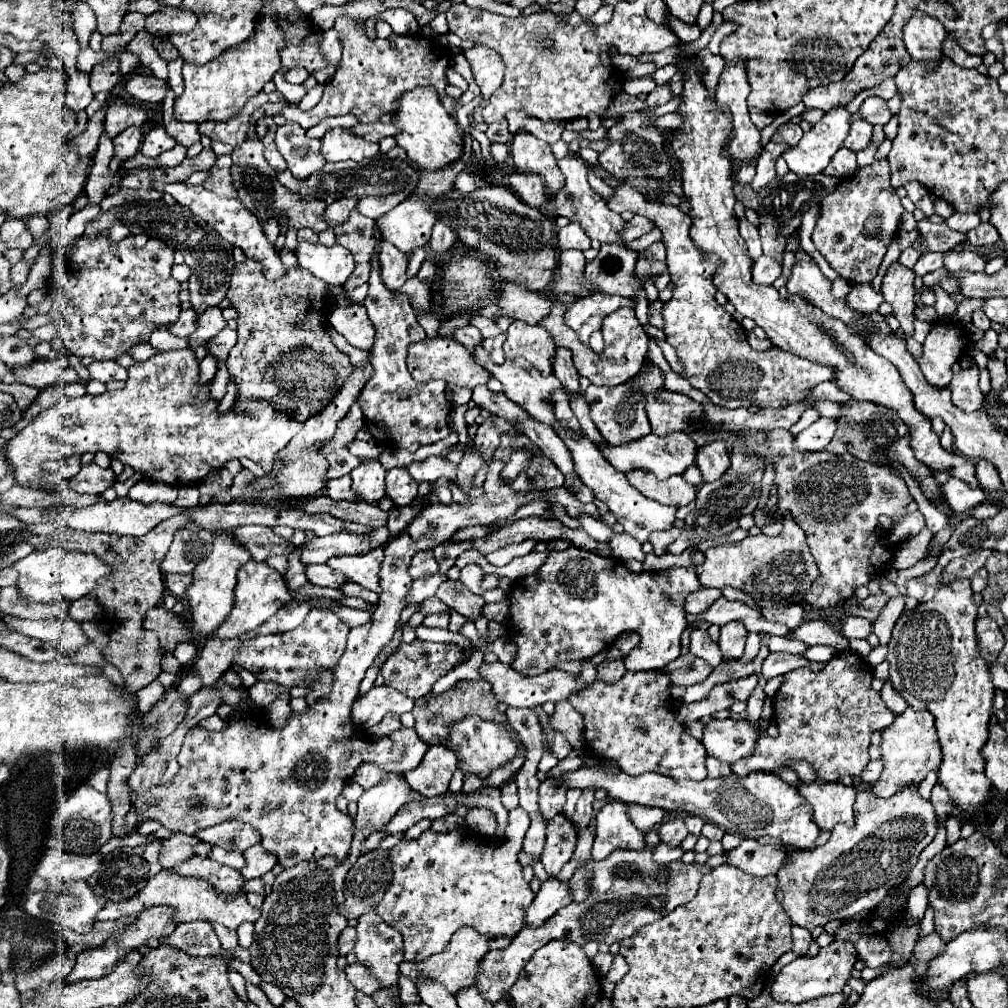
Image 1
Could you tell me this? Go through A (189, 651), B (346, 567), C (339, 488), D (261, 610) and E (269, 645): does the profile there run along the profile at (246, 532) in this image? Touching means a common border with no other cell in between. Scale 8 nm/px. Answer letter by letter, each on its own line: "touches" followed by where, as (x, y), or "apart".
A: apart
B: apart
C: apart
D: touches (257, 561)
E: apart

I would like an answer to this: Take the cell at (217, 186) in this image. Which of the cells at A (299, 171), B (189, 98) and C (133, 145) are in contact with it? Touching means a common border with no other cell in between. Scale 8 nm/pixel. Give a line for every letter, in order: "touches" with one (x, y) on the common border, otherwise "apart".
A: apart
B: apart
C: apart

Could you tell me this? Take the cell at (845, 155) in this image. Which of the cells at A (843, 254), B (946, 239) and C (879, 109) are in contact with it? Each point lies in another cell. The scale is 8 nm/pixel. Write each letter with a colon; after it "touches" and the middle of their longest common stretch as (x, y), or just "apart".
A: touches (849, 177)
B: apart
C: apart

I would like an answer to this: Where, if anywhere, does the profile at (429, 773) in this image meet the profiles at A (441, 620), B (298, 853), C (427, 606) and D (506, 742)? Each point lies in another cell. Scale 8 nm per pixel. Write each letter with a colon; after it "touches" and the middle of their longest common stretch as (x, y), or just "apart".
A: apart
B: touches (419, 762)
C: apart
D: touches (454, 753)

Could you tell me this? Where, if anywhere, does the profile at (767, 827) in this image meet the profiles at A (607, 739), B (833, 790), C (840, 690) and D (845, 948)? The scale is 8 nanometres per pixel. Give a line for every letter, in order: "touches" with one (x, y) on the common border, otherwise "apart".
A: touches (663, 776)
B: touches (810, 807)
C: touches (752, 772)
D: apart

